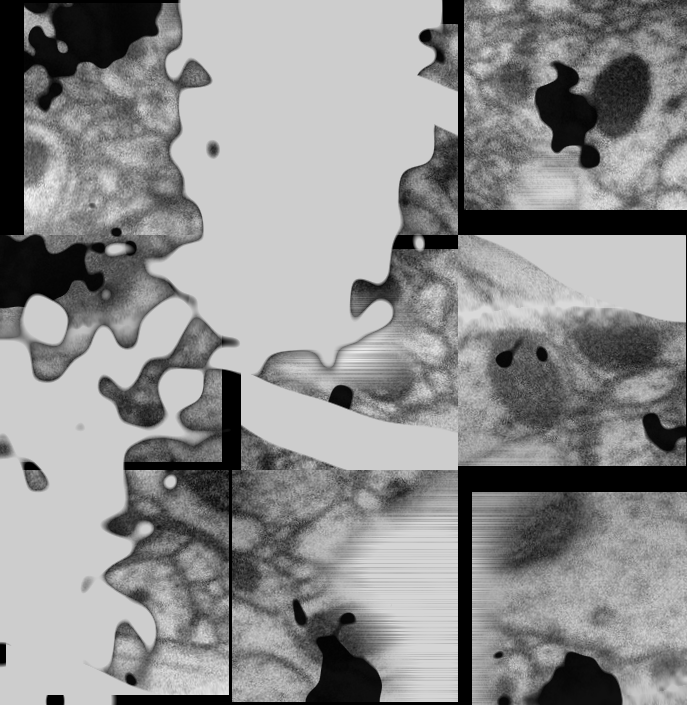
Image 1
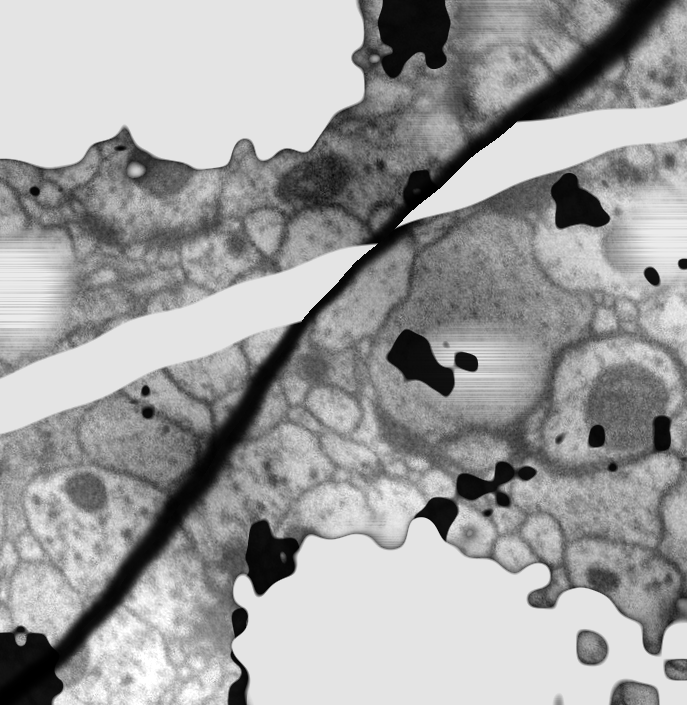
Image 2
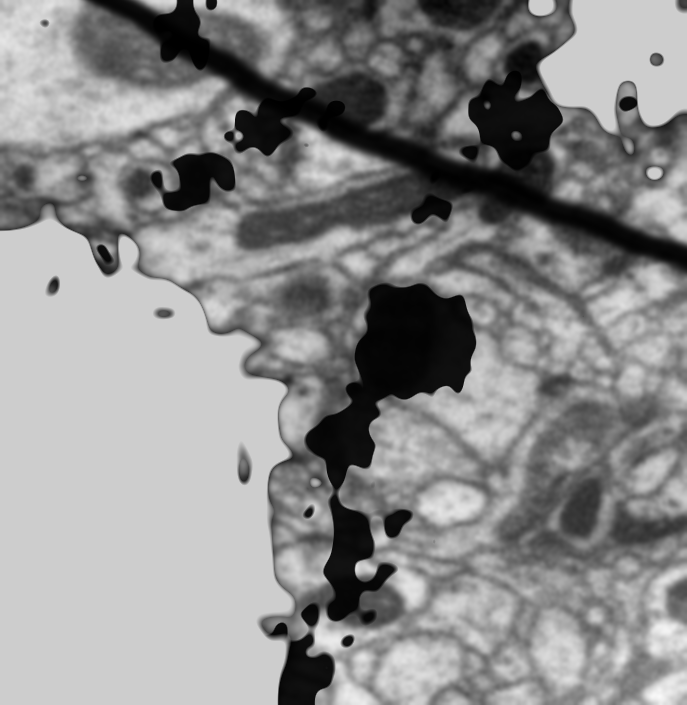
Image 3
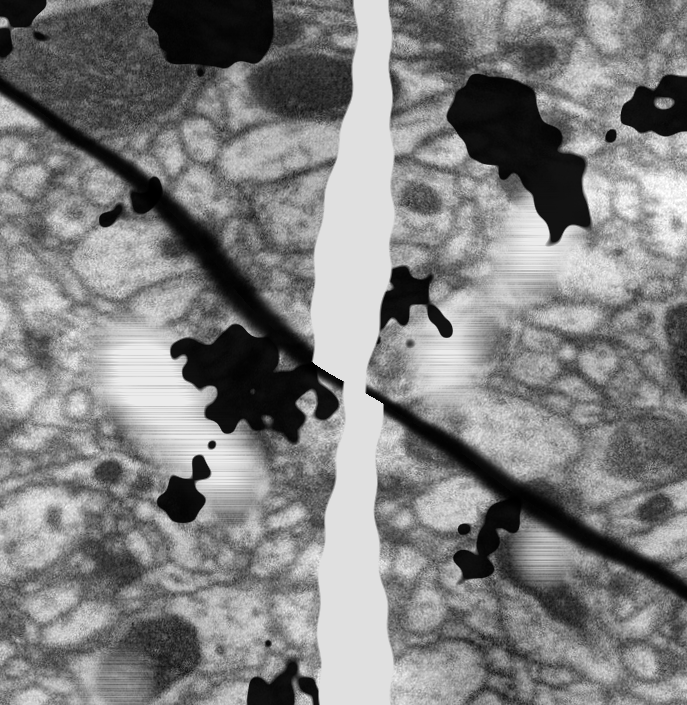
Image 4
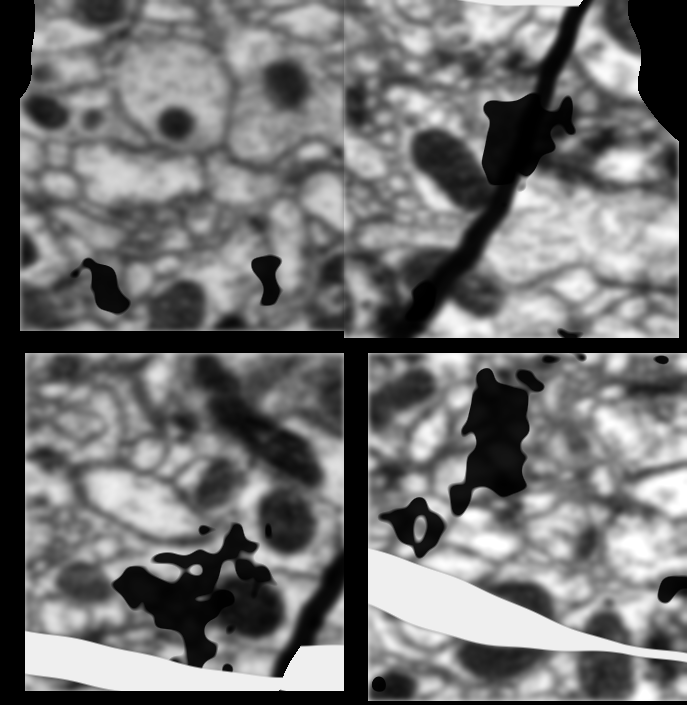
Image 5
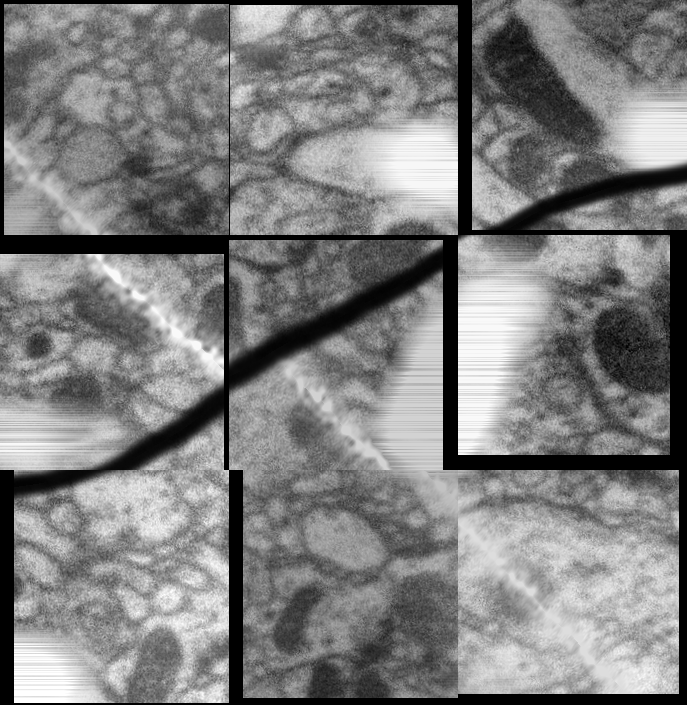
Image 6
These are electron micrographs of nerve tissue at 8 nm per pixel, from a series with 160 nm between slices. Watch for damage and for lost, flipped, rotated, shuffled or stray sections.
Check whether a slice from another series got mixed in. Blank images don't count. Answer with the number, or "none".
2

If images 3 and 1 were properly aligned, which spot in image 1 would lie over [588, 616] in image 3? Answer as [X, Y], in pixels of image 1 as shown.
[129, 179]

